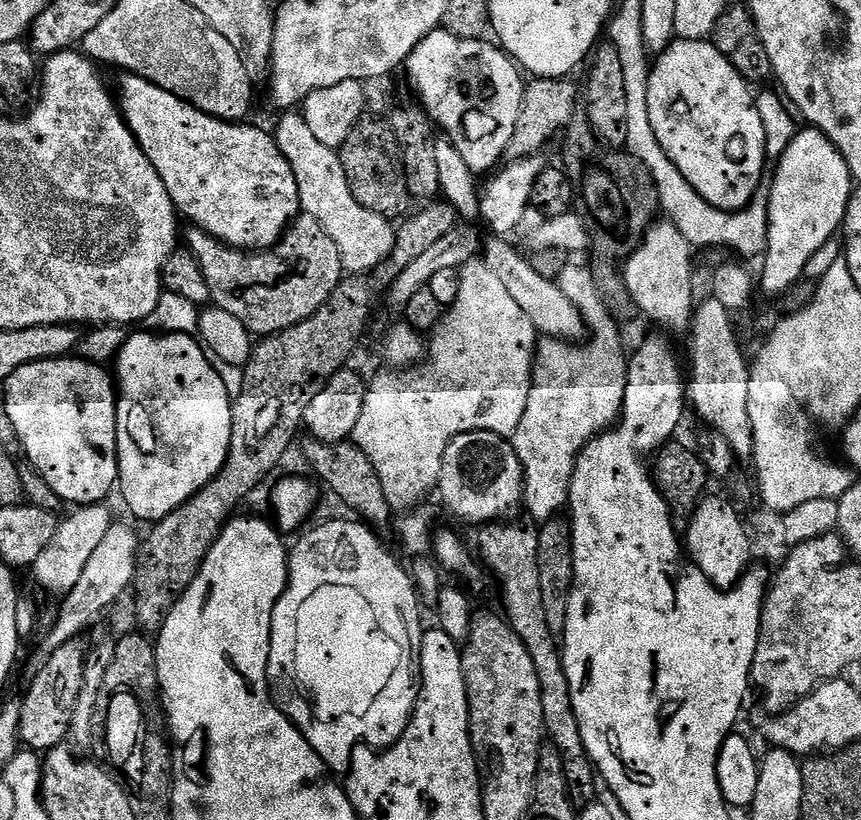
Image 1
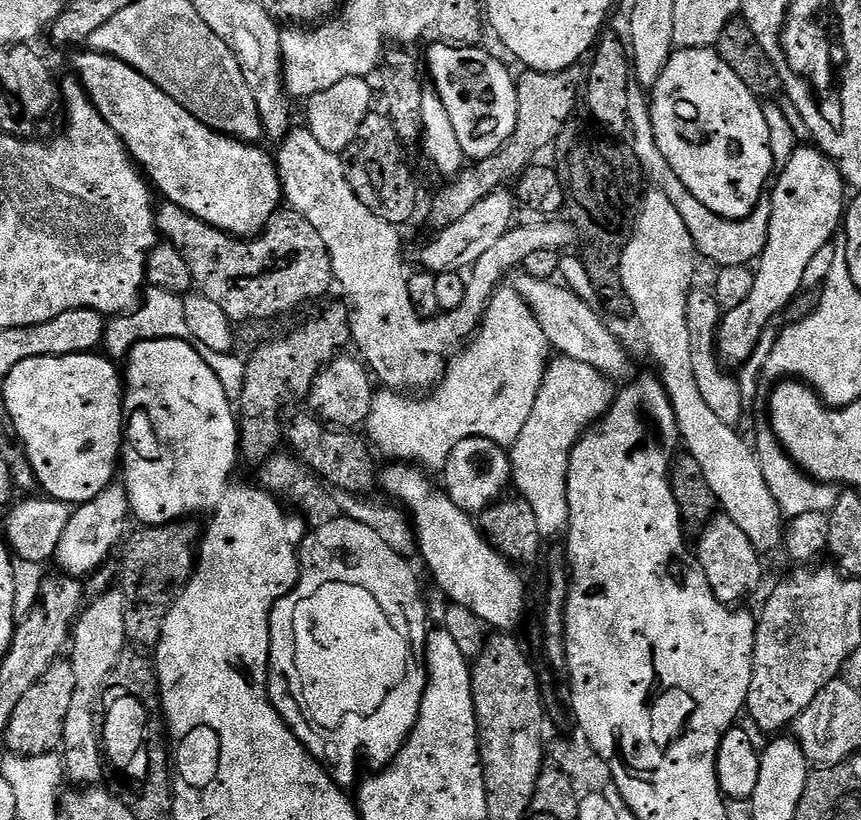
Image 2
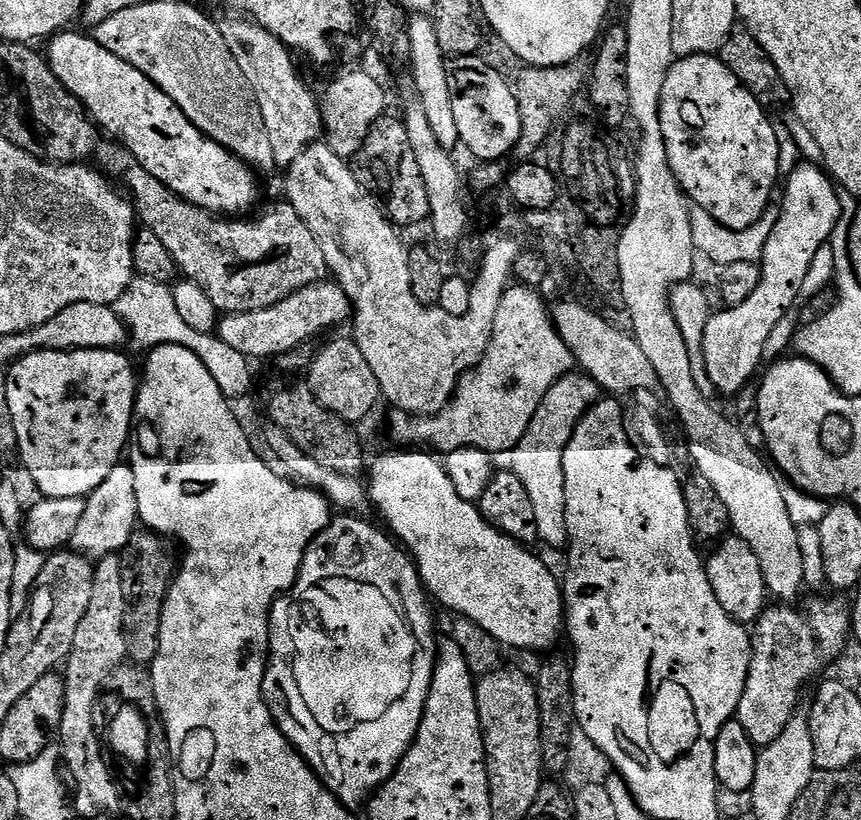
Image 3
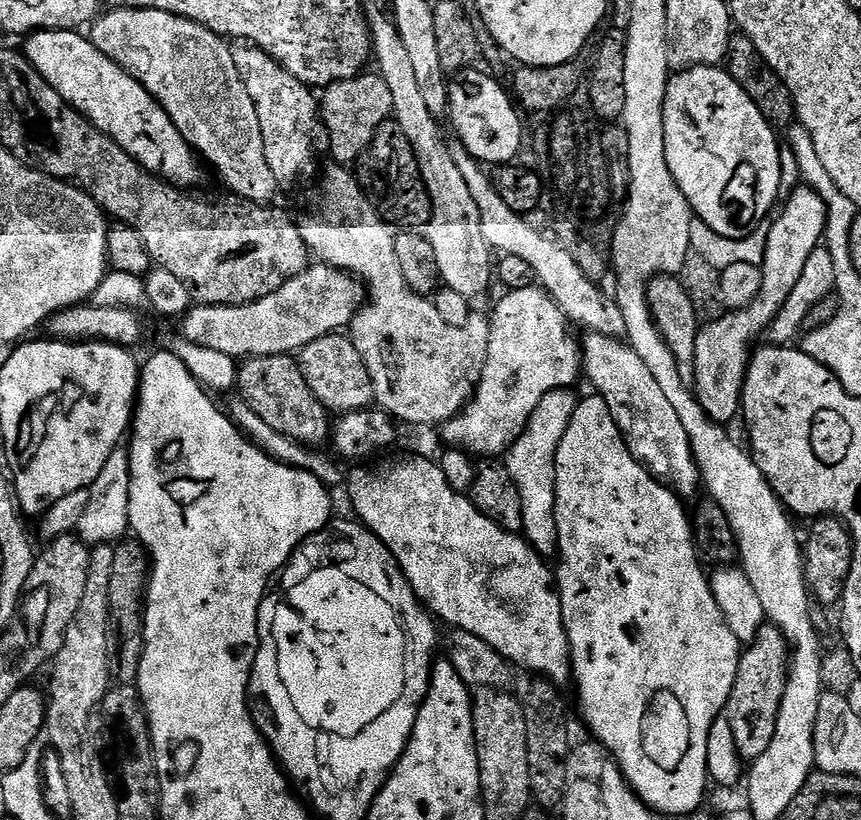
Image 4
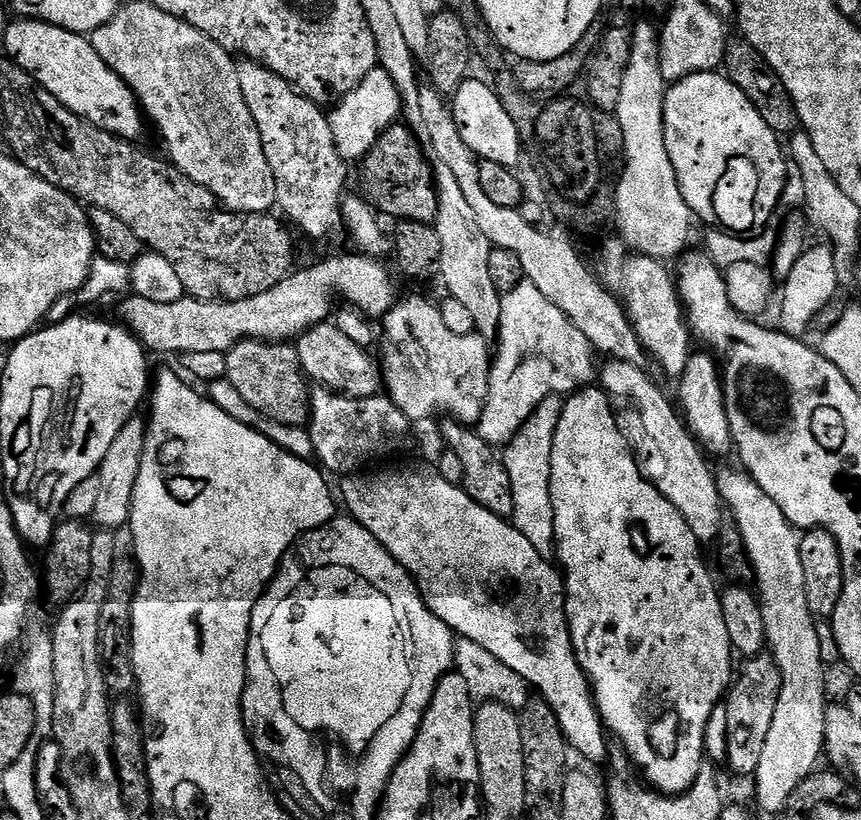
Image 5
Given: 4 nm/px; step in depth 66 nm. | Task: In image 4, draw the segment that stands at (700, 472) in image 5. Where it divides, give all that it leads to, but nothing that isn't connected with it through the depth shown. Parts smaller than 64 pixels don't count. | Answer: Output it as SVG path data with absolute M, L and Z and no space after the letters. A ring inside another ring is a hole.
M597 332L587 333L583 338L583 375L586 380L588 376L589 382L596 387L593 388L595 395L610 406L614 422L624 435L624 443L632 451L632 457L677 496L687 498L698 490L700 492L702 481L699 466L692 456L686 431L642 359L621 339L602 336Z

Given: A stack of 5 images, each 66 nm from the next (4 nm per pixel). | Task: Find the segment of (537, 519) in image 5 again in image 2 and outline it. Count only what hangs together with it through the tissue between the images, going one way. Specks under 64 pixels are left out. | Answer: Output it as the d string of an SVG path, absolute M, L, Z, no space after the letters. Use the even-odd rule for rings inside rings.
M560 356L549 363L530 419L510 449L511 483L514 488L516 484L515 491L534 509L541 537L567 533L570 518L568 467L572 448L611 408L614 399L611 387L608 377L586 366L586 362L574 362L569 356Z

